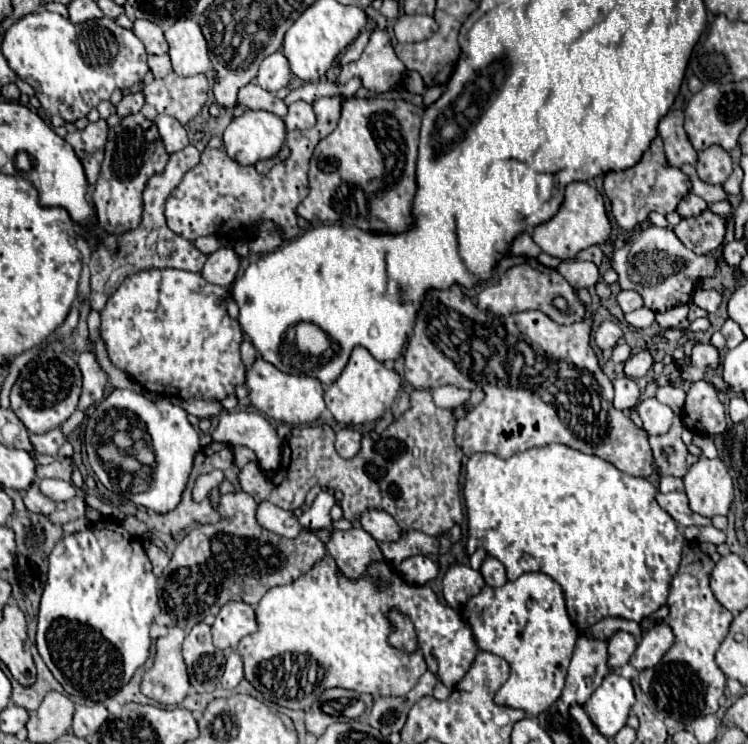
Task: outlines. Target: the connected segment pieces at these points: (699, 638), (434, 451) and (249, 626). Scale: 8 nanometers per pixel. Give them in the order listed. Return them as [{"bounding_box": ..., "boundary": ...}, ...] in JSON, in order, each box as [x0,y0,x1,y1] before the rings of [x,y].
[{"bounding_box":[638,542,732,724],"boundary":[[[686,542],[682,550],[682,562],[670,582],[668,616],[660,622],[674,632],[674,644],[664,658],[638,676],[640,688],[646,694],[650,708],[662,718],[672,718],[678,724],[688,724],[694,718],[714,714],[726,688],[726,676],[718,668],[714,656],[722,640],[728,634],[732,612],[726,610],[710,590],[710,574],[714,562],[700,550],[696,542]]]},{"bounding_box":[240,390,464,536],"boundary":[[[412,390],[410,396],[420,396],[420,406],[410,408],[394,420],[380,436],[372,432],[362,436],[360,452],[344,460],[334,450],[334,430],[328,424],[292,428],[292,436],[284,446],[288,466],[276,474],[276,482],[264,476],[256,462],[242,468],[240,486],[256,502],[268,500],[284,510],[296,510],[304,504],[308,490],[314,484],[340,488],[344,494],[340,506],[344,518],[354,522],[362,510],[384,510],[392,514],[402,532],[418,530],[428,536],[440,536],[454,524],[464,520],[460,502],[460,472],[462,450],[454,442],[456,418],[452,410],[438,408],[430,390]]]},{"bounding_box":[212,602,256,650],"boundary":[[[246,602],[224,604],[216,616],[216,622],[212,624],[214,646],[218,650],[236,648],[244,636],[254,632],[256,632],[254,608],[248,606]]]}]

